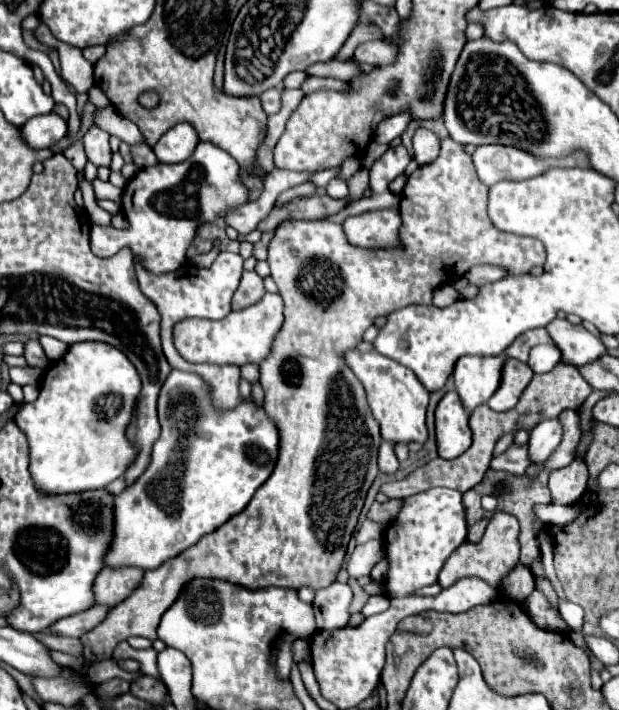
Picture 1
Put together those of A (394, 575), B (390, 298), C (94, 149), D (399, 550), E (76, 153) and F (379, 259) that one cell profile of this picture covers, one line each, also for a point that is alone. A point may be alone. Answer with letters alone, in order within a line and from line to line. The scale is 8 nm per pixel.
A D
B F
C
E

